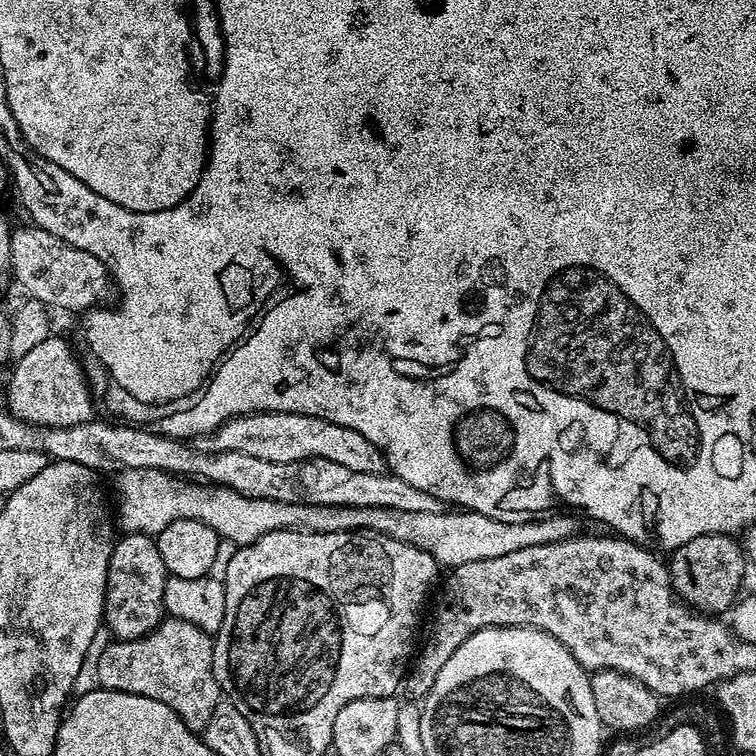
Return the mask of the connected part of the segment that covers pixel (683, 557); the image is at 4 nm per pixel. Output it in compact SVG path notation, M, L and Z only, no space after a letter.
M715 532L690 538L690 542L671 549L672 560L667 561L667 566L672 579L672 590L697 613L719 617L727 613L741 595L740 583L744 580L746 548L741 541L739 544L736 540L739 539L735 535Z

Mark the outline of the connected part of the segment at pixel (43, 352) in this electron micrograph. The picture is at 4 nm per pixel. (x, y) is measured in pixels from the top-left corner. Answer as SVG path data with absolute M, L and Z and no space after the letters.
M51 334L44 342L38 343L38 346L32 347L20 359L17 359L11 368L12 377L8 380L6 408L14 418L18 418L26 424L33 424L35 428L69 428L85 424L86 421L93 419L94 397L88 383L88 377L84 373L78 356L72 353L71 346L62 337Z

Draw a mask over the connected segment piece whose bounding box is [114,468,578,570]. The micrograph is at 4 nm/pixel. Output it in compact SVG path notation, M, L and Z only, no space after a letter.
M121 468L115 473L117 505L132 500L132 533L143 532L145 536L157 537L170 522L179 520L197 520L210 526L221 538L229 540L231 544L243 546L253 544L267 532L280 532L283 528L295 528L301 532L355 532L357 530L371 530L373 533L389 536L407 544L418 546L426 550L436 560L437 565L451 570L466 562L478 562L482 558L496 558L501 554L510 554L510 550L522 550L526 546L538 546L546 542L558 542L567 536L577 535L578 528L568 516L549 515L542 520L530 522L498 522L494 518L486 518L486 514L469 512L467 510L441 510L438 512L403 512L394 508L327 508L317 504L287 504L274 500L253 500L244 496L233 488L223 486L209 486L207 483L189 482L179 475L164 472L161 468Z

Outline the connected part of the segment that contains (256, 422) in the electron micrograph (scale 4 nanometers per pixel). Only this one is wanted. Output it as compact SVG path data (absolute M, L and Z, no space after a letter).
M253 412L251 416L234 416L220 428L199 437L201 452L238 450L266 458L266 462L298 462L299 460L329 460L363 472L385 471L386 465L380 449L375 448L358 430L338 426L329 420L293 412Z

